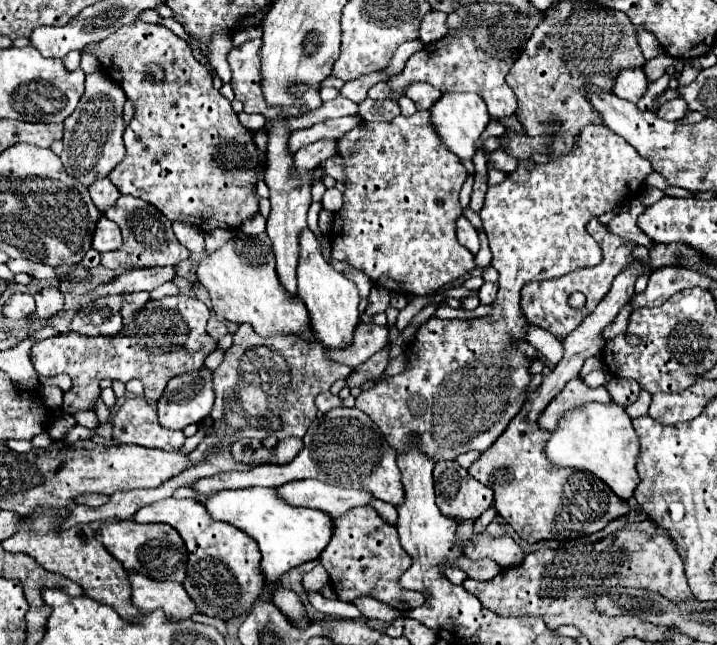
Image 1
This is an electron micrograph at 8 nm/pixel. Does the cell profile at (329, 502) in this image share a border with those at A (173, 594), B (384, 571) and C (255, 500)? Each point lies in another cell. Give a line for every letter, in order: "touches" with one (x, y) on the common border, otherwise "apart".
A: apart
B: touches (351, 508)
C: touches (302, 506)

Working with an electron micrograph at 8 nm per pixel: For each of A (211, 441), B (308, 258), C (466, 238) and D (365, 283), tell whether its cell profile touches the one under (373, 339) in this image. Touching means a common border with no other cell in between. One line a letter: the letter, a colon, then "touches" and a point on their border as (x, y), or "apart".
A: touches (336, 362)
B: touches (347, 345)
C: apart
D: apart

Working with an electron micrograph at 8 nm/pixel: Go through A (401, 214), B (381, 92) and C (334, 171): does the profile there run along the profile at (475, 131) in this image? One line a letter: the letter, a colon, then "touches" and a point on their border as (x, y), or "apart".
A: touches (440, 138)
B: apart
C: apart

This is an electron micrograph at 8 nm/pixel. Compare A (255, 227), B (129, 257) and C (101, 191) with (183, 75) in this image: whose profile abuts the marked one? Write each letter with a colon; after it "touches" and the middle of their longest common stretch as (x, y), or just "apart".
A: touches (247, 218)
B: touches (149, 204)
C: touches (114, 185)

